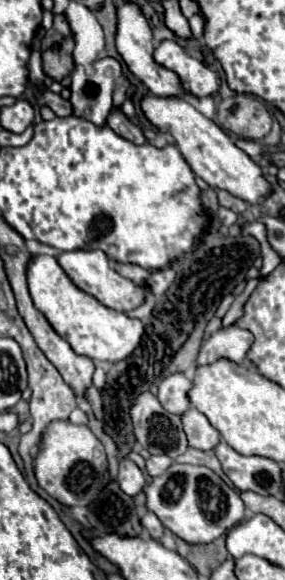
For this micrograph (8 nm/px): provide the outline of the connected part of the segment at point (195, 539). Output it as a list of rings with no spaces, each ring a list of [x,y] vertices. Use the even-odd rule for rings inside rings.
[[[173,463],[163,475],[155,477],[147,489],[147,509],[153,511],[161,523],[187,543],[213,543],[235,527],[243,515],[245,505],[239,493],[227,479],[209,467]]]

